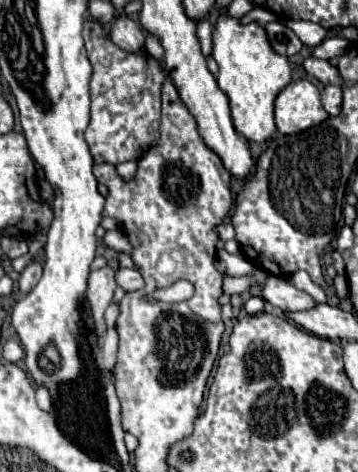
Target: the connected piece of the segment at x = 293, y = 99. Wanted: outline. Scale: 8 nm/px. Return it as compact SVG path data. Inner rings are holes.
M308 80L290 82L280 90L274 102L274 116L280 134L296 134L318 126L328 118L318 88Z

